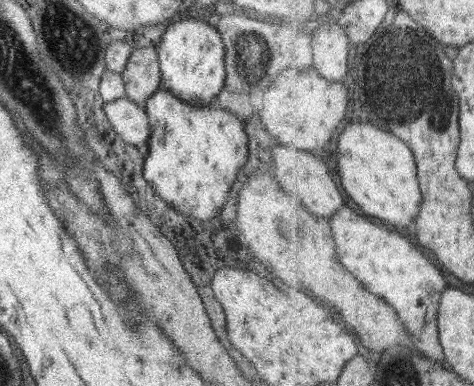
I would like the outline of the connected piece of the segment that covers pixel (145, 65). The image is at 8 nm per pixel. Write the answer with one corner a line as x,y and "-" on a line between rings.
153,46
133,49
122,79
126,96
144,108
147,99
162,87
158,53

